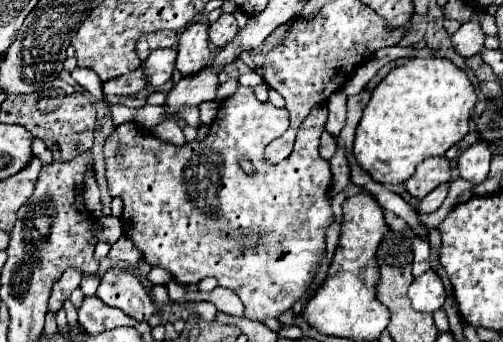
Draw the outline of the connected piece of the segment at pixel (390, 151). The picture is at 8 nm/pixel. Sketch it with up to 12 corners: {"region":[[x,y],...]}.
{"region":[[444,58],[374,90],[354,156],[380,184],[468,134],[476,92]]}

